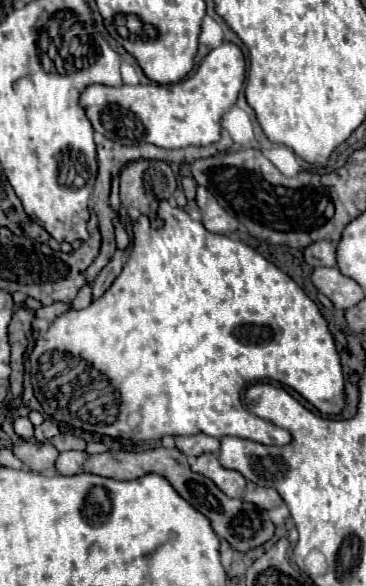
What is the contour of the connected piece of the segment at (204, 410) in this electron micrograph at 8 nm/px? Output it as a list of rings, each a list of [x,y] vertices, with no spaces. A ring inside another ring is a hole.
[[[160,202],[157,215],[164,224],[163,228],[155,230],[149,224],[147,216],[141,216],[135,226],[133,226],[133,246],[129,252],[129,260],[123,266],[123,272],[115,278],[111,288],[95,300],[89,308],[85,310],[67,310],[61,314],[51,328],[37,340],[29,360],[31,360],[31,382],[35,388],[35,396],[41,402],[43,410],[57,422],[67,422],[75,428],[87,430],[87,432],[99,432],[107,434],[111,438],[125,438],[125,440],[153,440],[153,438],[163,438],[167,434],[171,436],[193,436],[193,434],[207,434],[213,438],[223,438],[223,436],[239,436],[239,438],[249,438],[259,444],[275,444],[283,446],[291,442],[291,436],[285,434],[285,430],[277,428],[275,424],[251,414],[243,400],[241,392],[249,384],[255,384],[259,380],[275,380],[281,384],[289,384],[293,390],[297,390],[301,396],[307,396],[311,404],[323,406],[323,414],[339,414],[345,408],[345,378],[343,378],[343,368],[341,360],[335,348],[335,340],[327,328],[325,318],[321,316],[317,304],[299,288],[285,272],[281,272],[275,264],[265,260],[259,252],[255,252],[251,246],[227,238],[230,232],[215,234],[205,230],[205,226],[197,220],[193,220],[185,210],[173,208],[169,202]]]

